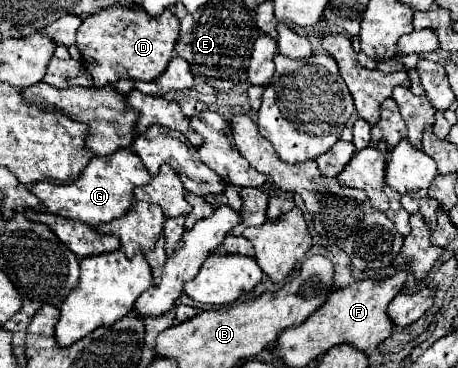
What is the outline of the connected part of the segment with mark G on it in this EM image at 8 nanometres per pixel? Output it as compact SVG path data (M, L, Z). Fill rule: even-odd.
M129 148L117 150L109 156L93 156L79 178L75 178L71 184L53 184L53 182L37 182L31 184L29 190L53 212L71 220L85 222L89 226L97 226L109 220L115 220L123 216L129 206L133 204L133 188L149 184L151 176L143 162L137 158L135 152Z

